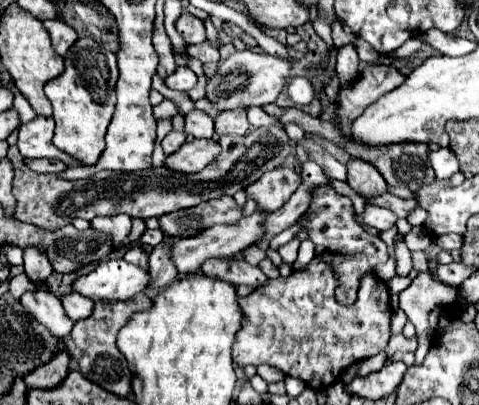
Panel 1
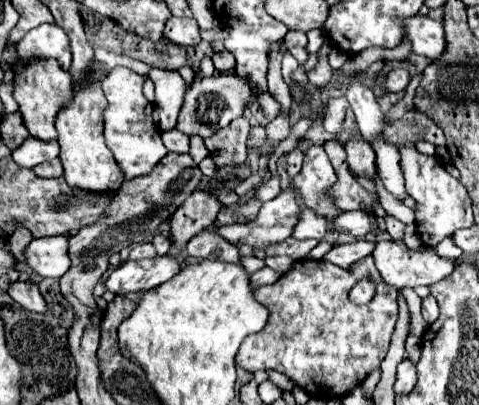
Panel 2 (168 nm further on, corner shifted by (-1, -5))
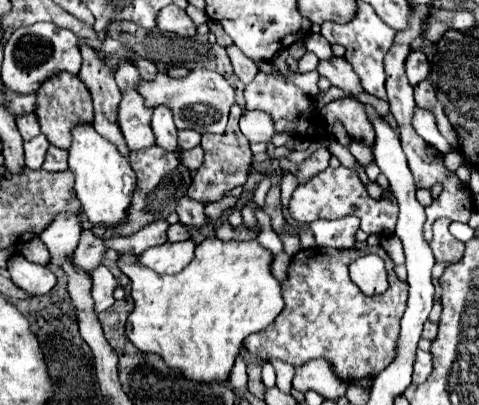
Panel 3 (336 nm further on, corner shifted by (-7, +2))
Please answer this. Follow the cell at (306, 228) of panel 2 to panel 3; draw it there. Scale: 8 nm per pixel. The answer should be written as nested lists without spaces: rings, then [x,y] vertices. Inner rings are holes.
[[[344,216],[336,220],[316,220],[310,224],[310,230],[318,246],[328,246],[338,250],[354,248],[358,228],[360,220],[356,220],[356,216]]]

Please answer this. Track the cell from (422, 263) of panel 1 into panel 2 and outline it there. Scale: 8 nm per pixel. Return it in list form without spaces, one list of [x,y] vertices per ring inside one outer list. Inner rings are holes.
[[[380,241],[372,253],[376,269],[380,271],[384,283],[402,289],[402,287],[418,287],[418,285],[432,285],[454,271],[454,261],[438,257],[434,249],[426,251],[408,251],[396,241]]]

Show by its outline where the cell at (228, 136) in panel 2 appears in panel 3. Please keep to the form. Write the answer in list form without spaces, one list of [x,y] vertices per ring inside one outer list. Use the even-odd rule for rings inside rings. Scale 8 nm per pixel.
[[[234,104],[230,108],[230,120],[228,120],[228,128],[222,136],[214,136],[214,134],[202,134],[202,150],[204,150],[204,160],[200,164],[200,168],[196,170],[192,184],[188,188],[188,196],[192,196],[194,200],[202,202],[202,204],[210,204],[220,200],[228,190],[232,190],[234,186],[244,186],[246,184],[246,176],[248,176],[248,168],[250,168],[250,160],[252,160],[252,152],[250,152],[250,144],[248,138],[240,132],[238,128],[238,120],[242,116],[242,108],[238,104]]]

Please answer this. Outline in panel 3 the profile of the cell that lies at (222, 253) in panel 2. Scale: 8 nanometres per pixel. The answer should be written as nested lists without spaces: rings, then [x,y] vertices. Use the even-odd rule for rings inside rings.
[[[184,196],[178,206],[176,206],[176,214],[180,218],[180,224],[190,226],[190,228],[200,228],[204,226],[208,220],[204,216],[204,206],[196,200],[192,200],[190,196]]]

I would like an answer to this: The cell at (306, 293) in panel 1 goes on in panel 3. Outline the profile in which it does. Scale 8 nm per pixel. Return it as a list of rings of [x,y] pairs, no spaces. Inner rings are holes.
[[[314,246],[308,250],[300,250],[290,262],[286,282],[282,282],[282,296],[286,302],[284,310],[264,332],[256,332],[256,334],[248,336],[244,340],[244,346],[252,354],[260,356],[262,360],[280,358],[292,366],[300,366],[312,358],[326,358],[332,364],[334,372],[344,382],[378,376],[396,358],[396,342],[400,336],[400,318],[406,310],[406,300],[408,300],[408,284],[402,282],[394,274],[392,268],[394,268],[394,262],[390,260],[390,256],[384,252],[382,246],[366,246],[360,250],[356,250],[356,248],[334,250],[334,248]],[[364,254],[378,254],[384,258],[386,270],[388,270],[388,284],[390,284],[384,294],[366,296],[366,294],[358,292],[358,288],[350,282],[348,264]]]

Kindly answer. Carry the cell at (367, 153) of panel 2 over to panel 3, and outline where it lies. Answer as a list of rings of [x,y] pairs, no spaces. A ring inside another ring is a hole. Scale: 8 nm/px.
[[[354,96],[338,98],[338,100],[330,102],[330,104],[326,104],[320,113],[324,116],[327,132],[331,132],[334,122],[340,120],[348,134],[362,140],[366,146],[374,144],[374,138],[376,138],[374,126],[366,116],[364,104],[358,102]]]

